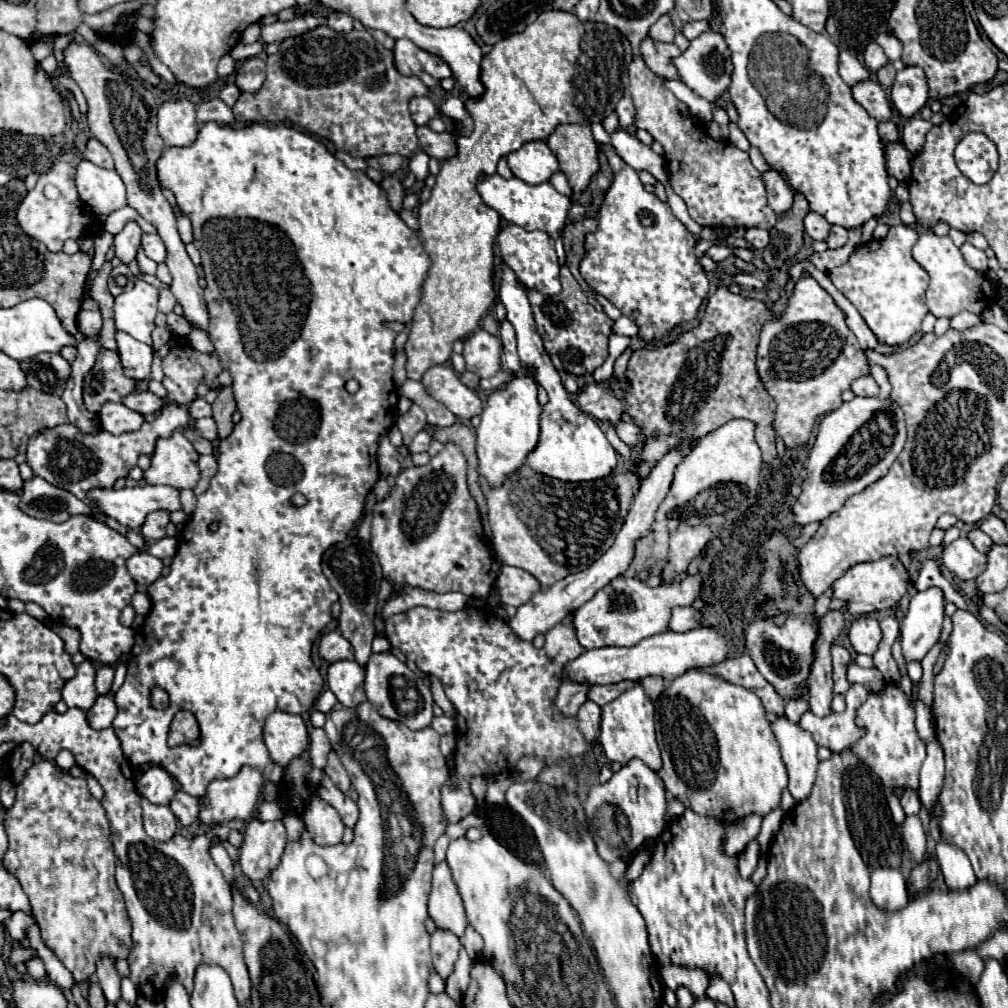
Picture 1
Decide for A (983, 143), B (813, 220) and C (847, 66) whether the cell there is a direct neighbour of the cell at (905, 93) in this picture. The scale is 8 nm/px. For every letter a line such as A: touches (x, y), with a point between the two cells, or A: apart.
A: apart
B: apart
C: apart

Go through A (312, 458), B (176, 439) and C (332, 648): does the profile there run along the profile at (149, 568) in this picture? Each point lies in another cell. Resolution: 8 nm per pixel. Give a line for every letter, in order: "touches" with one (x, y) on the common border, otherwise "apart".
A: touches (151, 582)
B: apart
C: apart

